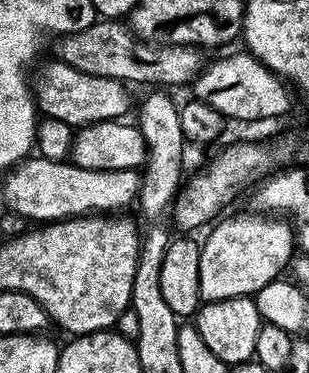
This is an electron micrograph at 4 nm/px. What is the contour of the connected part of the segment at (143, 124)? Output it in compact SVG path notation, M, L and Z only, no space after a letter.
M157 88L154 94L149 94L141 102L141 115L135 118L136 125L143 132L143 140L147 157L143 167L143 185L139 195L139 206L145 209L149 218L166 217L167 211L172 207L177 191L183 185L181 178L181 161L185 158L187 143L183 136L183 128L179 125L179 106L173 103L172 93Z

